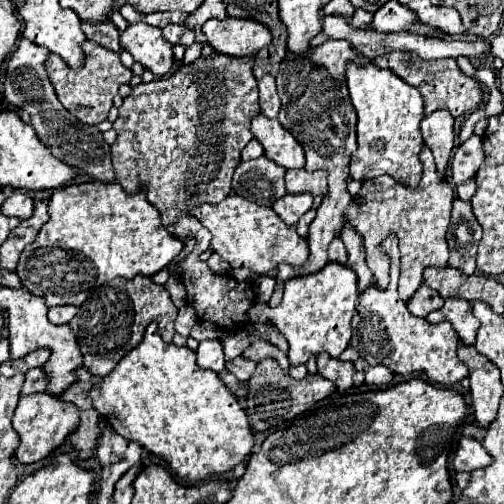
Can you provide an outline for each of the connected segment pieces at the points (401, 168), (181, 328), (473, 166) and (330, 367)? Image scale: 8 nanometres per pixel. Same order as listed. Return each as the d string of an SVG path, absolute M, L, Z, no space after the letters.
M347 64L347 88L351 102L357 110L357 154L351 158L349 172L353 180L365 182L381 174L393 176L415 188L421 180L419 150L423 146L423 136L419 122L423 118L423 98L419 90L409 86L389 68L379 68L369 64Z
M185 304L185 306L179 308L179 316L177 316L177 320L175 320L175 330L177 330L181 336L189 336L191 328L195 326L195 322L197 322L197 314L195 314L193 306Z
M471 136L469 140L465 140L463 144L459 144L453 152L451 158L451 182L455 186L463 184L465 180L473 178L475 172L479 170L479 166L483 164L483 148L481 148L481 138L479 136Z
M321 352L317 356L317 372L323 378L329 378L331 382L335 382L335 386L341 392L351 390L353 386L359 386L363 382L363 372L355 370L353 362L343 362L339 358L331 358L325 352Z

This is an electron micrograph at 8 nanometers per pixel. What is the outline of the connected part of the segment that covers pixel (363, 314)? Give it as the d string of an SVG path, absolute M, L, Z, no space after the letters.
M389 234L381 242L383 252L391 260L391 280L385 290L379 290L377 282L365 288L359 296L359 306L355 308L355 316L351 320L353 338L351 346L359 352L359 356L375 366L383 364L395 374L411 374L411 372L425 372L431 382L453 384L467 376L467 366L457 358L457 342L459 336L449 322L429 324L425 318L413 316L405 302L397 294L397 280L399 280L399 250L397 250L397 236Z

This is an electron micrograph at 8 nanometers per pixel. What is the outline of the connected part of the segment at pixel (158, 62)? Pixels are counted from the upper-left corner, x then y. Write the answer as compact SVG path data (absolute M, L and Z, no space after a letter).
M145 22L129 24L125 32L121 32L121 46L157 78L173 68L173 44L163 38L157 26Z

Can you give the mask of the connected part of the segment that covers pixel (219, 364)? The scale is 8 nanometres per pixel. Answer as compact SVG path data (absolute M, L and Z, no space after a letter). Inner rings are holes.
M203 340L197 348L197 366L213 372L221 372L225 368L225 354L221 340Z

